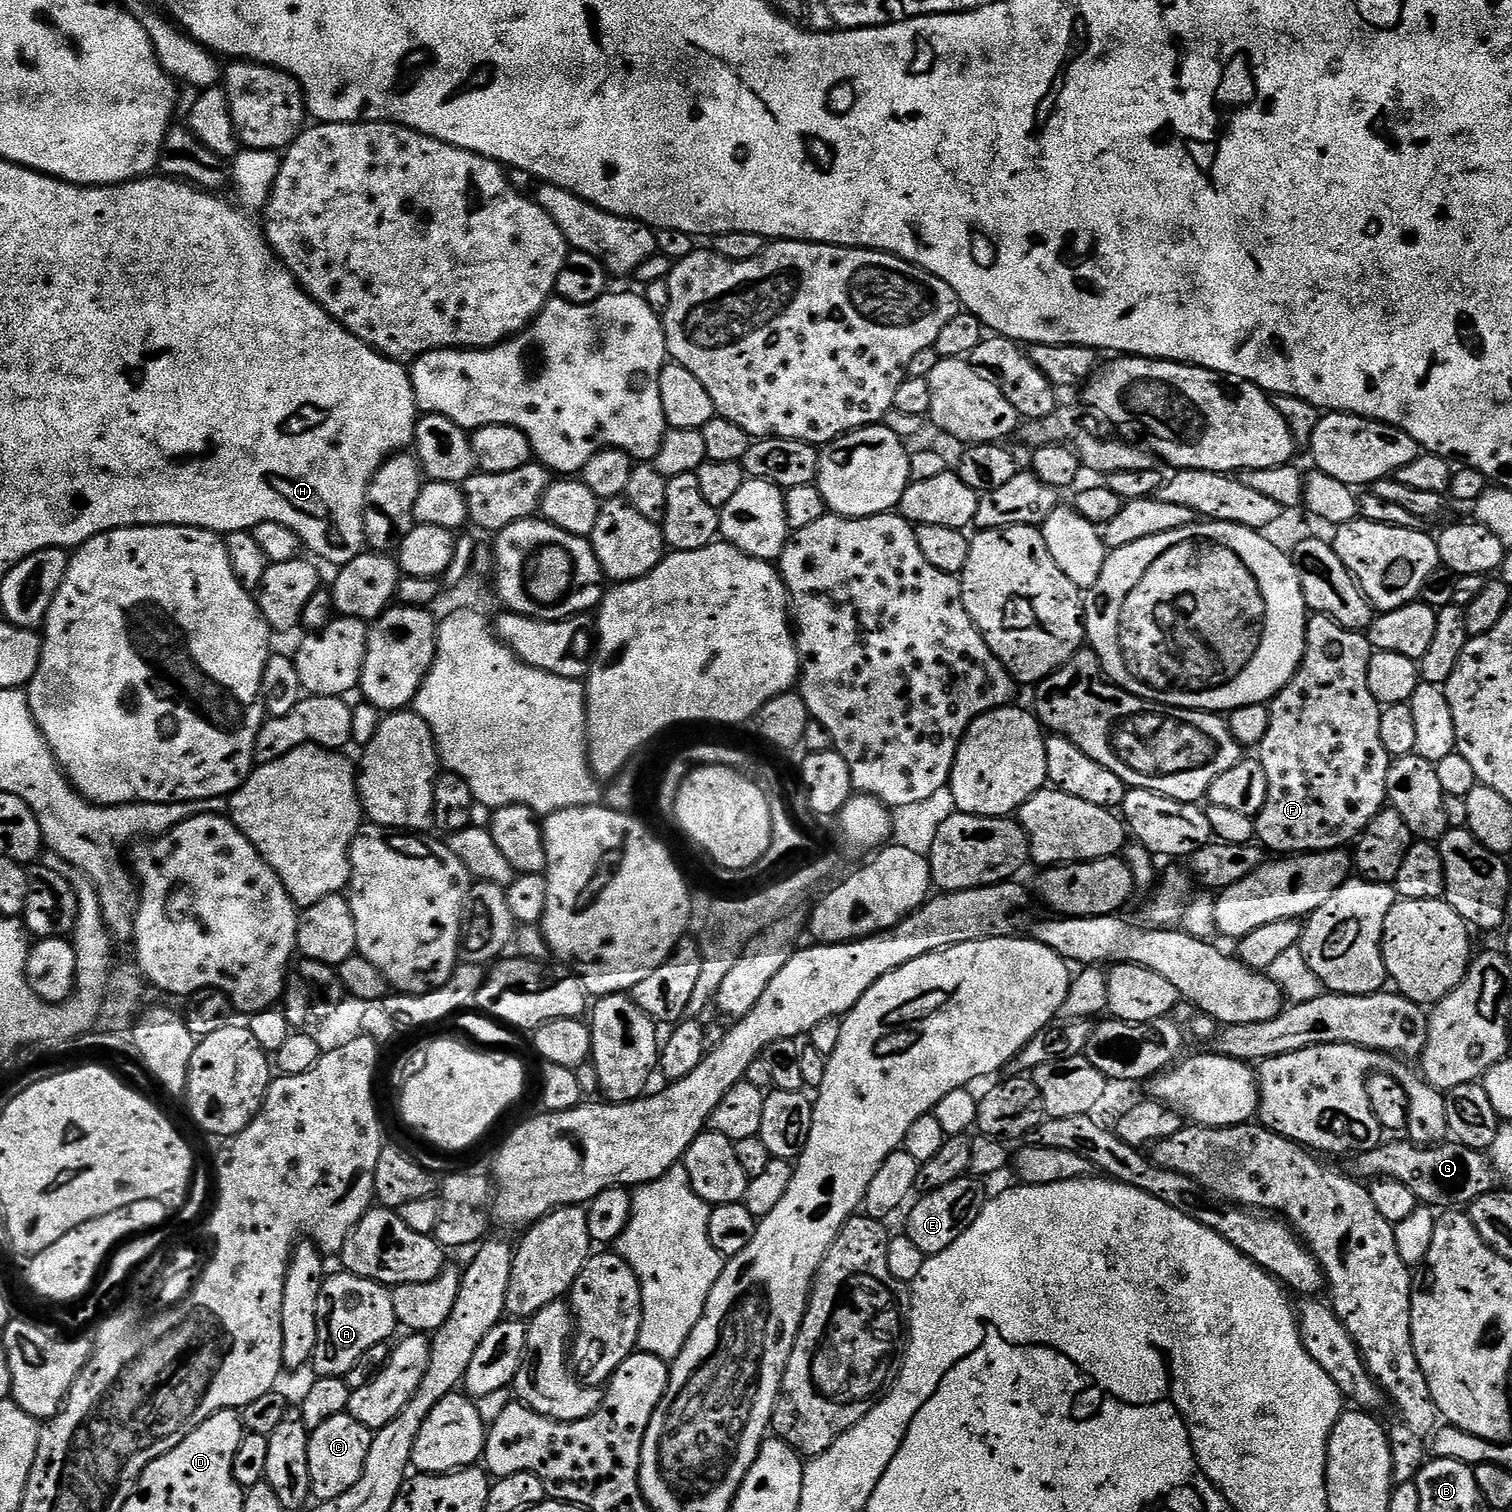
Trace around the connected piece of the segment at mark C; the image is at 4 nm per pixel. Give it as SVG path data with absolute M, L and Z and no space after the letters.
M347 1412L338 1414L322 1422L322 1426L311 1429L308 1438L308 1457L310 1458L310 1490L317 1501L323 1502L342 1498L346 1490L353 1488L362 1478L366 1466L366 1454L370 1454L370 1442L374 1435L358 1418Z

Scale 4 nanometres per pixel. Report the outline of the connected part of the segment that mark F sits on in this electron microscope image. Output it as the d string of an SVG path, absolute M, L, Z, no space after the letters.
M1316 614L1309 619L1300 668L1290 683L1272 697L1268 710L1270 726L1258 746L1268 789L1266 802L1254 818L1256 840L1274 851L1271 853L1311 854L1347 849L1385 808L1386 774L1392 760L1386 754L1386 746L1382 746L1378 727L1382 705L1370 694L1368 667L1373 651L1364 632L1343 628L1329 616Z

